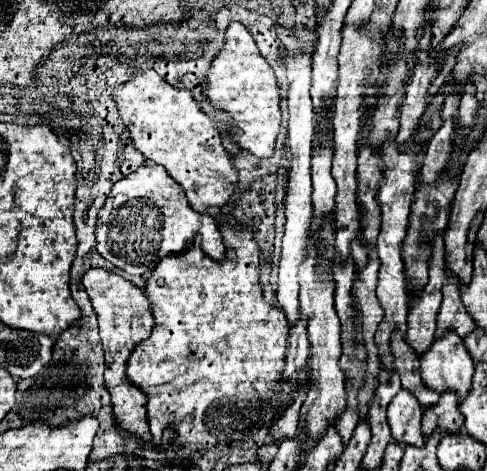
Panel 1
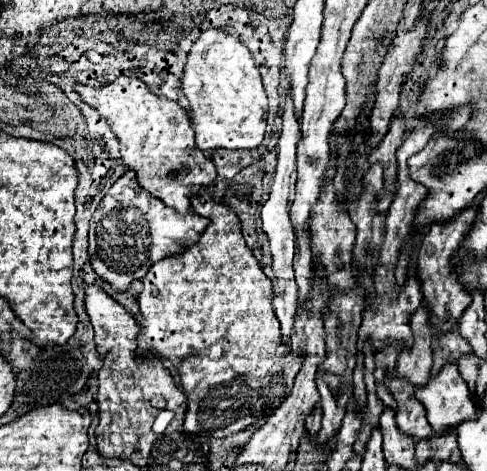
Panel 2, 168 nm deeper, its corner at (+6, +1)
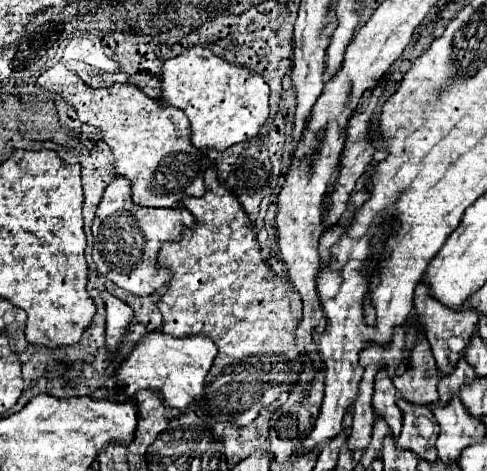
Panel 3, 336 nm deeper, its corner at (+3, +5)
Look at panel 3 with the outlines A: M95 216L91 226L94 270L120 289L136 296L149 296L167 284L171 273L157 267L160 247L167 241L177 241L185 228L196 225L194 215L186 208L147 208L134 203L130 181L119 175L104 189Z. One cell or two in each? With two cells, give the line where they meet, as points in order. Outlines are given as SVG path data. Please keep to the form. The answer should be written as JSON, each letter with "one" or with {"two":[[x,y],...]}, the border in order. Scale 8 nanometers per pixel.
{"A":"one"}

